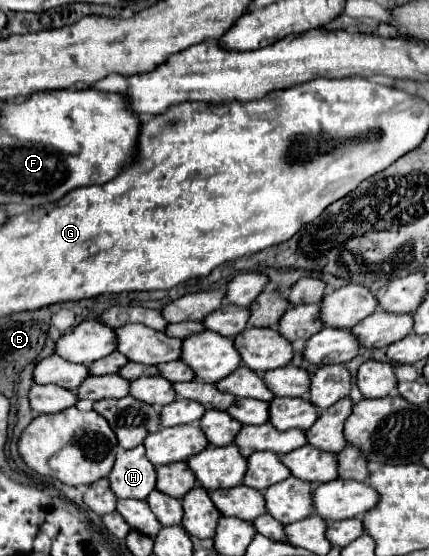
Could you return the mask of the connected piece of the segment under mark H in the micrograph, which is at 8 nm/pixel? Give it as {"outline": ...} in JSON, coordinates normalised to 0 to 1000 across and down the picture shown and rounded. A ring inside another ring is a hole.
{"outline":[[[331,800],[298,811],[275,808],[252,865],[275,897],[340,897],[359,883],[364,847],[340,826]]]}

